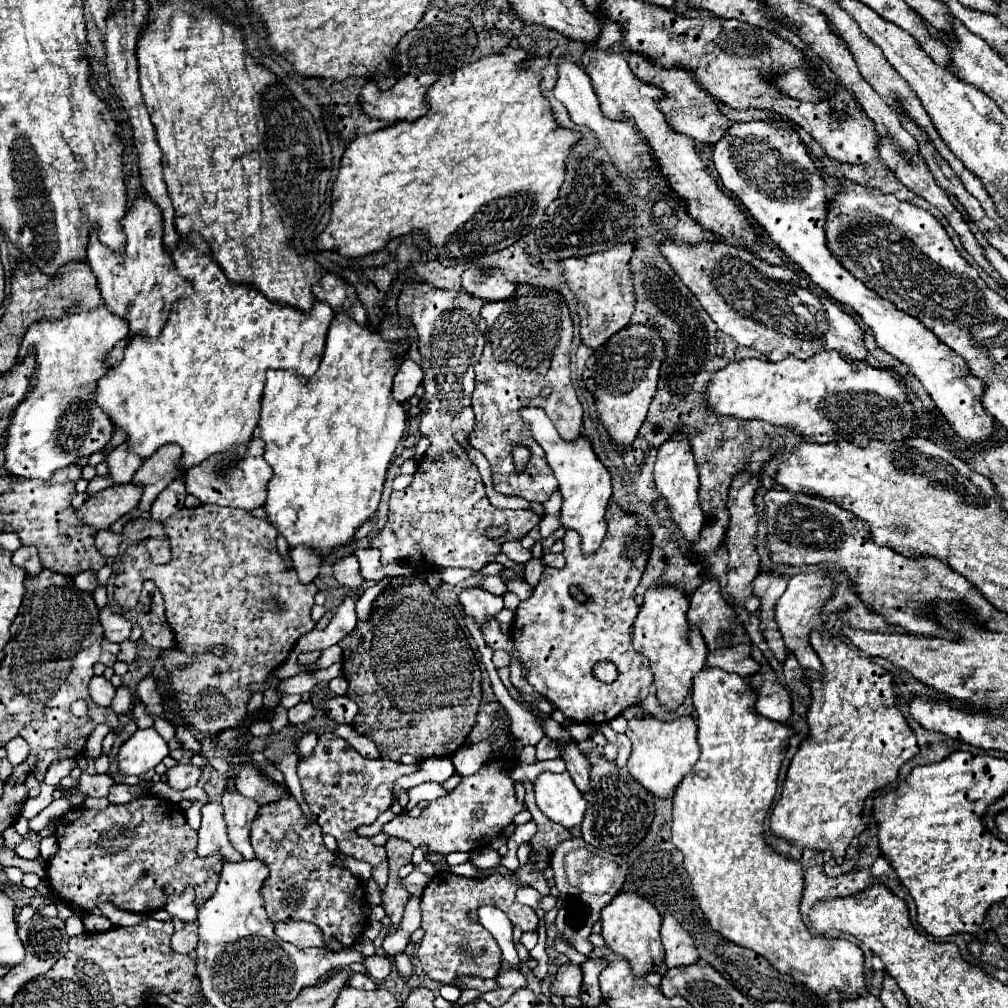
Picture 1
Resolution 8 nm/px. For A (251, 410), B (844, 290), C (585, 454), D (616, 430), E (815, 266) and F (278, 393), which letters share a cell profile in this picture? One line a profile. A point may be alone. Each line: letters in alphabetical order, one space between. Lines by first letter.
A
B E
C
D
F

